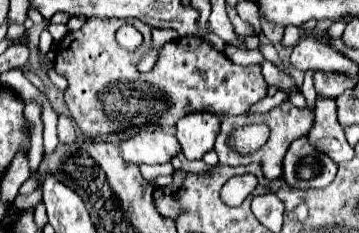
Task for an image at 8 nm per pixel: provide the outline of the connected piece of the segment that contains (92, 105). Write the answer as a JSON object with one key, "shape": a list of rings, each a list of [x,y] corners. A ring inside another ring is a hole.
{"shape":[[[88,18],[80,30],[64,36],[54,58],[54,68],[68,80],[64,98],[70,118],[90,140],[102,140],[108,134],[120,134],[134,126],[174,126],[176,120],[188,112],[236,116],[248,112],[252,104],[266,96],[266,80],[260,64],[238,66],[202,36],[184,36],[166,42],[158,52],[154,68],[142,74],[138,62],[150,50],[152,28],[142,20]],[[126,22],[134,24],[144,36],[144,44],[138,52],[120,48],[114,38],[116,30]]]}

